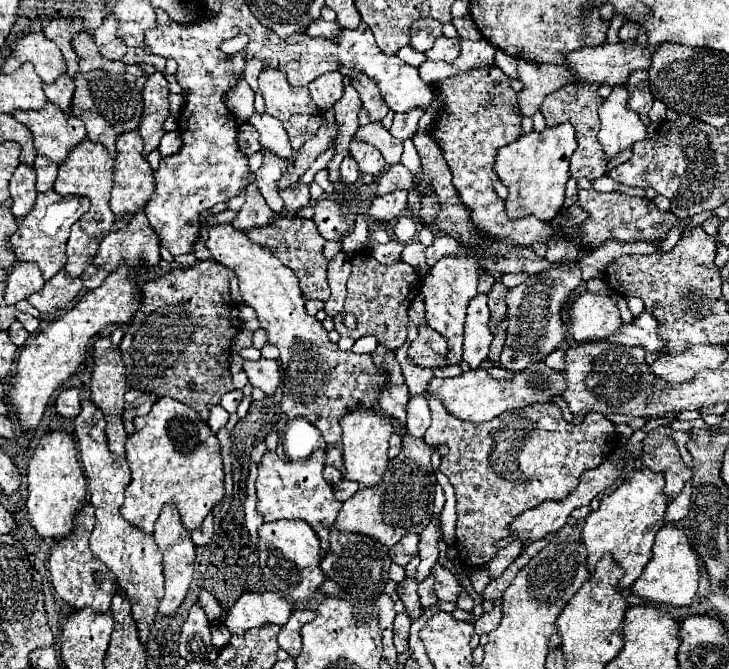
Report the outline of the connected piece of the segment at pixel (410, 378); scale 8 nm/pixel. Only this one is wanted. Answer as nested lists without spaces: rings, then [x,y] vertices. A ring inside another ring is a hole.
[[[407,339],[407,342],[395,354],[397,354],[397,360],[399,360],[401,368],[403,368],[403,376],[405,376],[405,382],[407,382],[409,392],[411,394],[423,394],[425,392],[425,386],[433,378],[433,372],[409,364],[409,360],[407,360],[407,348],[409,348],[410,344],[411,340]]]

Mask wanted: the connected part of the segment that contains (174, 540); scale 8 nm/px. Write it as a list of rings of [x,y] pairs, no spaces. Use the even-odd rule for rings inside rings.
[[[165,504],[157,522],[155,522],[155,532],[153,532],[159,550],[163,552],[163,574],[165,574],[165,596],[159,602],[159,612],[163,616],[175,614],[179,604],[183,602],[189,582],[193,578],[193,562],[195,562],[195,544],[189,538],[189,532],[183,528],[183,522],[179,518],[177,506],[175,504]]]

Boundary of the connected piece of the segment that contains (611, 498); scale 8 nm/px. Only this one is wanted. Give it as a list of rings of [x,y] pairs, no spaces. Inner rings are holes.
[[[649,468],[633,470],[625,476],[623,484],[615,488],[613,494],[601,498],[601,506],[591,512],[583,526],[583,544],[587,548],[587,562],[595,566],[595,562],[605,554],[611,552],[615,562],[625,570],[619,586],[621,590],[629,588],[641,574],[645,564],[651,560],[651,548],[655,534],[665,526],[665,510],[669,506],[669,498],[663,492],[665,480],[661,472],[653,472]]]

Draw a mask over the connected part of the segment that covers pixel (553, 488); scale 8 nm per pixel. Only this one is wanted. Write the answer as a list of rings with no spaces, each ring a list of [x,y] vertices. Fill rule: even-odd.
[[[427,396],[427,400],[433,420],[425,434],[425,442],[431,448],[439,448],[441,444],[449,448],[449,454],[443,456],[439,470],[449,478],[451,486],[455,488],[457,496],[455,548],[459,552],[461,562],[471,568],[485,566],[497,554],[497,544],[499,540],[509,536],[509,524],[513,522],[515,516],[539,506],[545,500],[565,498],[579,484],[579,476],[585,470],[597,468],[605,460],[605,456],[617,448],[615,426],[599,412],[589,414],[585,422],[577,426],[573,422],[565,422],[559,406],[537,404],[537,406],[527,406],[525,410],[505,410],[505,414],[499,414],[489,422],[473,424],[449,414],[441,398]]]

